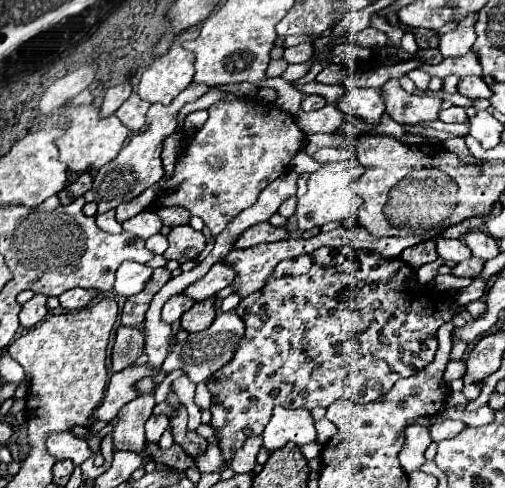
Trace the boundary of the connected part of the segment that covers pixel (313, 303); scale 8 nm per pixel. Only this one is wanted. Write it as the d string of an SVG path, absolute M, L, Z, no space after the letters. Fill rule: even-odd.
M326 246L312 254L280 262L262 290L242 298L234 314L244 320L244 338L238 342L234 358L206 382L212 394L210 424L216 430L224 466L232 460L234 450L244 446L246 438L264 432L276 406L328 408L344 396L356 404L368 404L382 398L396 380L426 368L438 348L438 328L450 322L460 310L450 306L454 298L432 298L432 292L418 286L414 278L414 270L400 256L382 258L370 250L354 250L350 246L334 250Z

